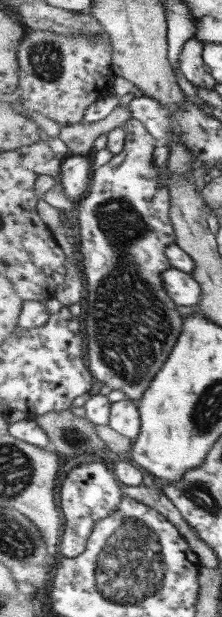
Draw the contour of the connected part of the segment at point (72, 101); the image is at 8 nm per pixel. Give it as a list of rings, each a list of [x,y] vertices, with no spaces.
[[[29,30],[18,50],[21,69],[19,73],[20,91],[17,97],[24,109],[35,111],[52,119],[61,127],[84,122],[87,109],[99,99],[108,97],[108,82],[114,77],[114,48],[112,38],[108,33],[73,32],[73,34],[65,35],[48,30]]]

